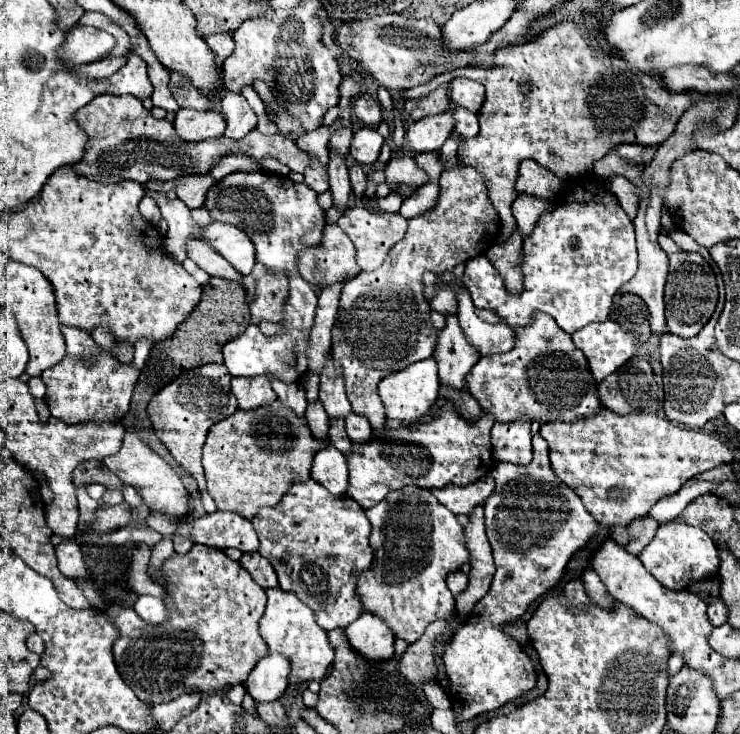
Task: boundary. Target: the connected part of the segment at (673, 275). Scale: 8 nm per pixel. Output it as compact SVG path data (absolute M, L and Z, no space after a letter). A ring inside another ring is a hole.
M660 235L658 243L670 257L670 273L668 273L668 281L666 281L666 293L664 293L668 333L674 333L674 335L686 337L686 339L694 337L708 323L708 319L712 317L712 313L716 309L716 303L718 303L716 275L702 255L682 251L668 235Z

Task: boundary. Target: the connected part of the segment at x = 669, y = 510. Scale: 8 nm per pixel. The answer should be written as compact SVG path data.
M688 481L686 485L682 485L682 489L680 489L678 493L668 495L668 497L662 497L662 499L650 509L650 513L646 513L646 517L648 517L648 519L654 519L654 521L658 521L658 523L672 521L674 517L678 517L678 515L686 509L686 505L688 505L692 499L696 499L696 497L700 497L700 495L704 495L704 493L712 493L712 483L706 483L706 481L696 481L696 483L692 483L692 481Z

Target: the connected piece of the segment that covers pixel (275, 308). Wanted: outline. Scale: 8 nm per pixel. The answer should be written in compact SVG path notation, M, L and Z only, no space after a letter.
M256 263L252 273L244 277L244 289L252 323L260 325L260 321L282 321L282 305L290 291L286 273L270 273L270 269Z

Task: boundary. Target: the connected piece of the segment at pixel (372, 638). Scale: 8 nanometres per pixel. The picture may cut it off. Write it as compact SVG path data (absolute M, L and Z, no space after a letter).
M372 613L360 615L344 633L350 647L368 661L388 661L394 655L394 633Z

